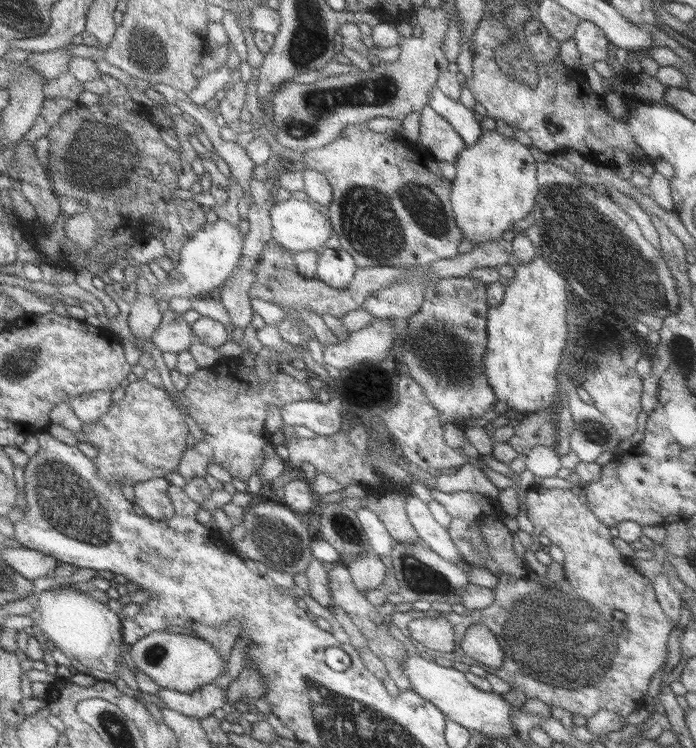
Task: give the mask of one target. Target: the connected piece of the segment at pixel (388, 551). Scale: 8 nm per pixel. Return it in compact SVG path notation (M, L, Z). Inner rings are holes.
M366 507L357 509L372 548L381 556L393 556L396 539L377 512Z

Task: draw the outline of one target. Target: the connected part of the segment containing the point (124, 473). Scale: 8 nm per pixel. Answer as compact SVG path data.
M144 379L131 383L125 397L114 401L110 411L96 423L85 424L83 432L88 437L87 442L99 451L93 458L98 474L118 486L135 486L138 482L166 477L174 470L178 472L190 449L190 426L184 414L166 389Z

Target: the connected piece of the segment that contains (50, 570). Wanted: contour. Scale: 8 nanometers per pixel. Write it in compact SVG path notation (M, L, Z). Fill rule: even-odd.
M8 547L4 548L2 553L8 564L30 580L38 580L38 578L46 578L46 576L54 577L54 572L60 563L55 555L28 547L21 549Z

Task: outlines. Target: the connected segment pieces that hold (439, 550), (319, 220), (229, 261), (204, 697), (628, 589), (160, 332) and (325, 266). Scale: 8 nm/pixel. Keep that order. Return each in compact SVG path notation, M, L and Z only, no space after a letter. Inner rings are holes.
M410 494L406 499L406 512L410 524L418 534L418 539L422 539L443 559L466 567L460 550L450 540L449 532L434 519L424 501Z
M303 195L295 199L292 197L282 203L276 202L271 211L271 219L273 220L273 239L294 253L320 250L326 247L326 242L336 233L330 216L316 210L314 202Z
M219 218L217 222L202 228L186 243L182 251L180 265L174 266L167 282L160 283L153 290L155 300L172 300L172 298L194 300L197 296L206 297L214 288L226 286L233 278L243 258L245 235L239 226Z
M216 684L206 685L200 691L190 694L164 688L158 695L168 710L180 712L199 720L213 716L214 712L223 709L229 700L229 693Z
M539 487L538 490L529 491L525 496L526 498L526 510L527 516L533 523L533 526L541 530L541 534L549 538L552 544L558 546L562 552L564 552L564 581L559 583L556 581L550 581L536 575L532 569L530 569L525 561L518 558L514 553L514 547L512 546L511 531L506 528L502 520L492 515L483 515L478 519L478 528L480 528L480 534L482 534L482 540L486 542L486 546L490 548L490 556L492 560L500 566L500 572L498 576L498 584L493 587L494 602L490 603L490 606L477 610L469 611L462 615L448 608L442 608L442 616L446 617L448 621L454 627L454 637L456 643L459 644L465 636L465 631L472 625L478 623L488 627L492 633L496 636L499 646L503 651L503 666L495 669L489 669L489 672L502 678L506 683L509 684L511 690L516 690L524 693L527 699L538 699L543 703L546 703L548 707L560 707L572 715L580 715L591 718L596 712L600 710L608 710L614 714L618 714L623 718L626 718L632 714L635 710L639 710L643 706L644 696L647 694L649 684L658 672L660 667L663 667L668 659L667 643L670 638L670 633L676 627L670 621L670 618L664 614L660 603L657 601L653 583L648 579L644 578L631 564L631 560L628 560L624 555L621 555L612 543L612 535L610 534L610 527L602 524L600 519L587 507L587 504L582 504L578 501L578 495L575 495L569 489L560 488L546 488Z
M174 310L165 312L164 321L152 338L164 353L190 351L196 340L198 338L193 326L186 321L182 313L176 313Z
M326 248L320 256L318 278L338 290L347 290L353 285L359 268L349 250Z

